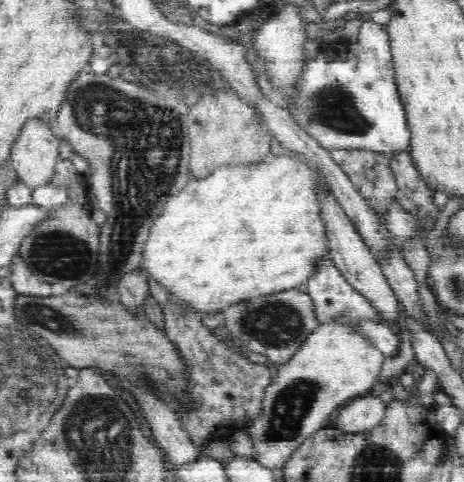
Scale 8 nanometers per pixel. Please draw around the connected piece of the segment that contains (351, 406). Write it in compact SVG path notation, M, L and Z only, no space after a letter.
M380 396L354 397L336 414L331 426L350 433L370 430L383 421L387 406Z

